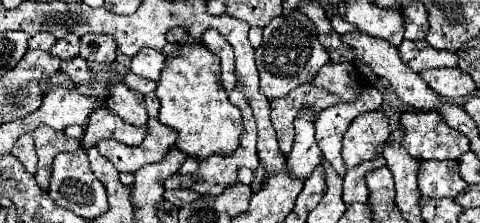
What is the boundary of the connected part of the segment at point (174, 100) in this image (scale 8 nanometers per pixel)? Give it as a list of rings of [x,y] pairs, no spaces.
[[[176,27],[174,31],[168,31],[166,39],[170,39],[170,43],[180,45],[180,49],[178,49],[176,57],[166,57],[164,69],[160,73],[160,81],[158,81],[158,87],[156,87],[156,97],[160,99],[162,109],[160,109],[158,119],[164,125],[176,129],[176,133],[178,133],[176,147],[180,151],[184,151],[188,157],[196,157],[196,159],[202,161],[202,159],[206,159],[210,155],[232,155],[234,149],[240,143],[242,115],[240,115],[240,109],[230,103],[228,93],[226,93],[226,89],[222,87],[222,83],[218,79],[218,75],[220,75],[220,59],[212,51],[208,51],[200,41],[192,39],[188,35],[186,27]]]

